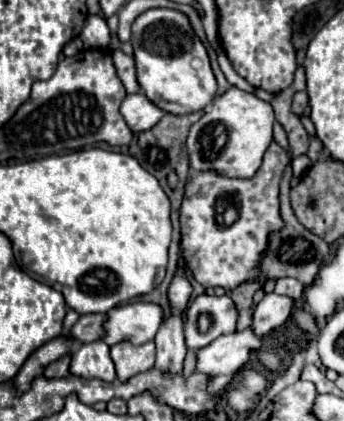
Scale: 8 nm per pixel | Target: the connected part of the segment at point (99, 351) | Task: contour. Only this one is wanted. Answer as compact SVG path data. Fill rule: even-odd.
M103 341L83 343L79 345L71 355L71 375L83 377L83 379L103 379L113 381L115 379L115 367L109 357L109 347Z

